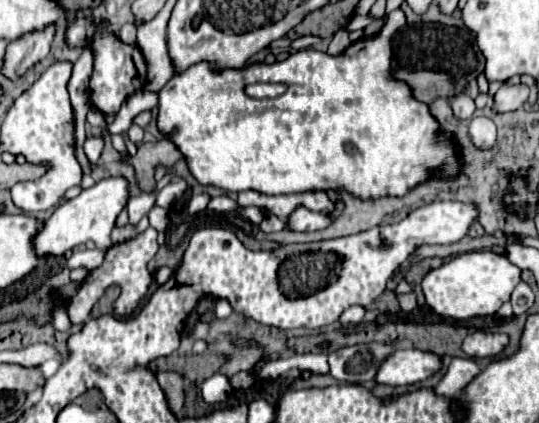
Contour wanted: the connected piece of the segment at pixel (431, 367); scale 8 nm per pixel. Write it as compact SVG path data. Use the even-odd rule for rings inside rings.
M397 348L385 362L381 362L375 382L389 386L409 386L429 378L441 368L439 356L421 352L417 348Z

